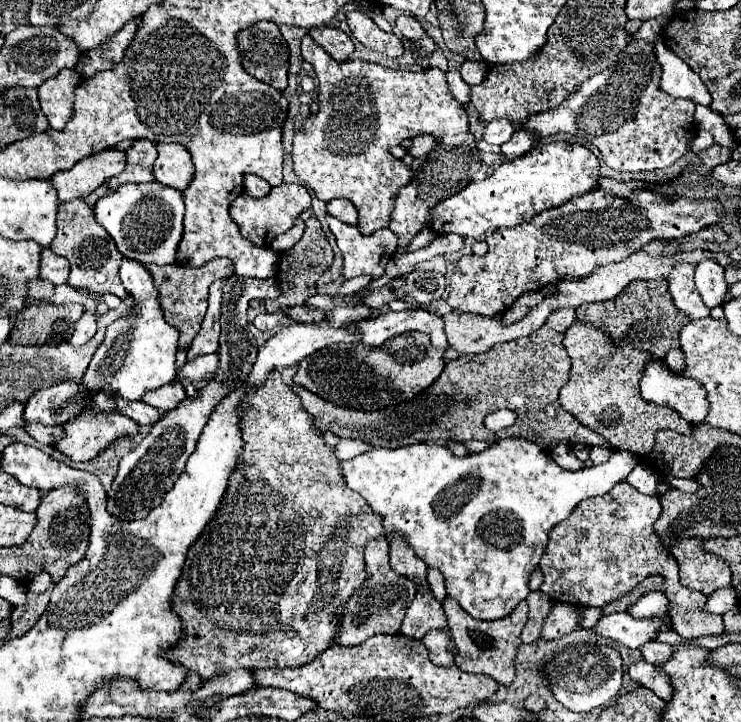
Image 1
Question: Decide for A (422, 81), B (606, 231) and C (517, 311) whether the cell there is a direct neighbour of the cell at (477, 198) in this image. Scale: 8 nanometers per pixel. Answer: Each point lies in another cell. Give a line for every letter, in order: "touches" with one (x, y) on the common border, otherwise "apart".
A: touches (442, 201)
B: touches (539, 212)
C: apart

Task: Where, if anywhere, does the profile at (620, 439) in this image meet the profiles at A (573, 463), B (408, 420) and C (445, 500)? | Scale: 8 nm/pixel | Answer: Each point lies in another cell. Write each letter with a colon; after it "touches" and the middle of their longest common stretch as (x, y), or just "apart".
A: apart
B: touches (566, 383)
C: touches (627, 451)

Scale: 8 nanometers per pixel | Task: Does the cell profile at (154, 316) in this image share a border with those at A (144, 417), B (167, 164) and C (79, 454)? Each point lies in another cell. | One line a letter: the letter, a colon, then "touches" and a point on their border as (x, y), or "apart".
A: touches (127, 400)
B: apart
C: touches (103, 412)

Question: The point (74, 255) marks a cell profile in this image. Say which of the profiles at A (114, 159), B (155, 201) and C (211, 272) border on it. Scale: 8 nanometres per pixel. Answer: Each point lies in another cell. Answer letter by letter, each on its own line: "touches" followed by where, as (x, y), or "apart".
A: touches (73, 199)
B: touches (106, 231)
C: apart

